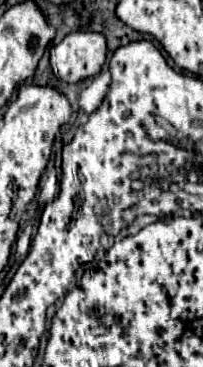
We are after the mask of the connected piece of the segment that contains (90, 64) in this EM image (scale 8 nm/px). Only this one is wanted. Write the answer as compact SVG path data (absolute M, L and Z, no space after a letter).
M71 32L51 48L51 68L63 82L81 82L101 72L105 64L105 38L95 32Z

